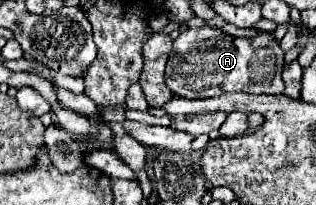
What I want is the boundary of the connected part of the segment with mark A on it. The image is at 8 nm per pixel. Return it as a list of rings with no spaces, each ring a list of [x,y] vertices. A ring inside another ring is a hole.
[[[188,27],[174,39],[164,81],[172,95],[186,99],[208,99],[226,91],[280,95],[284,91],[282,67],[284,51],[272,33],[260,33],[256,37],[232,37],[220,29]]]

